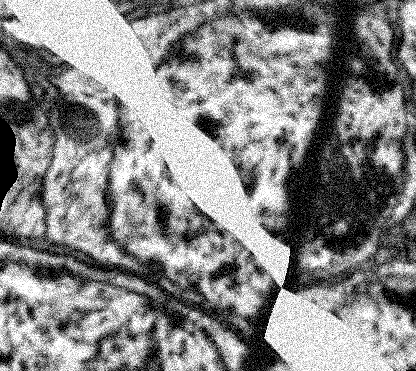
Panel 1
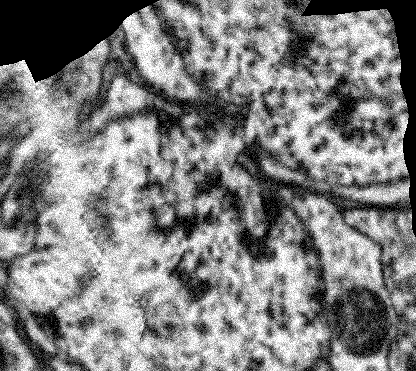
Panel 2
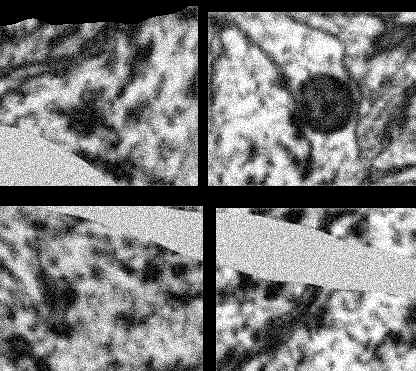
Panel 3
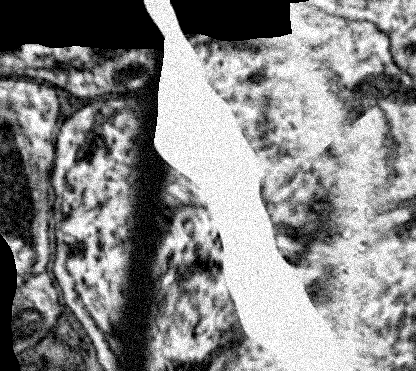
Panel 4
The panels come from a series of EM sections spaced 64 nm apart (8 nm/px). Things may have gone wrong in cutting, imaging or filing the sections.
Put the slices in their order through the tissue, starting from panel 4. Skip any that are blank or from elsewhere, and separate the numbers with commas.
4, 3, 2, 1

